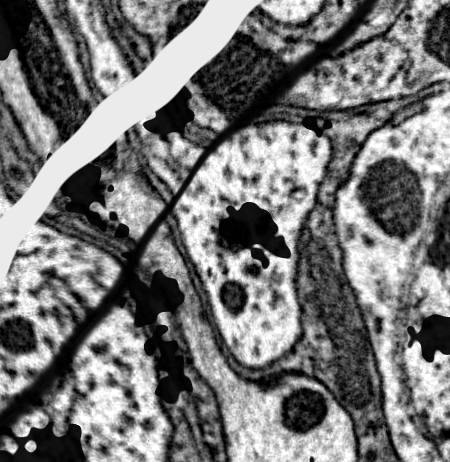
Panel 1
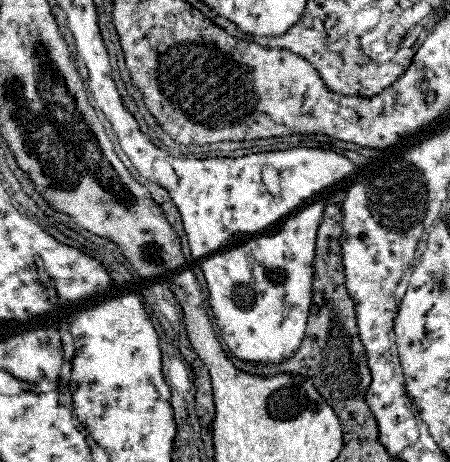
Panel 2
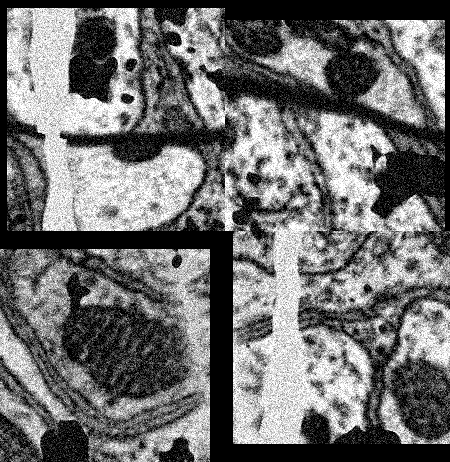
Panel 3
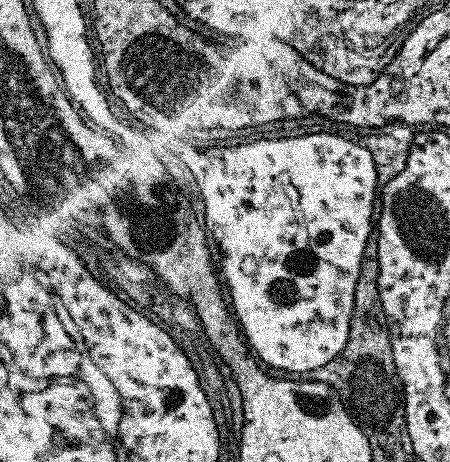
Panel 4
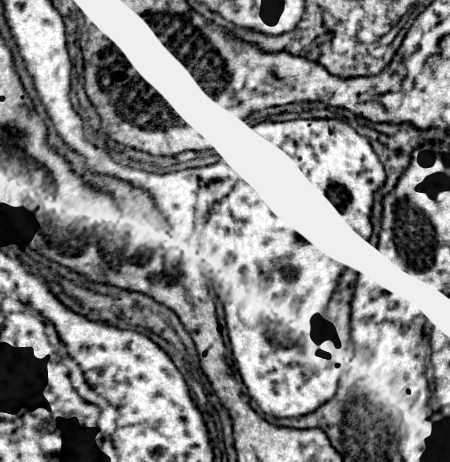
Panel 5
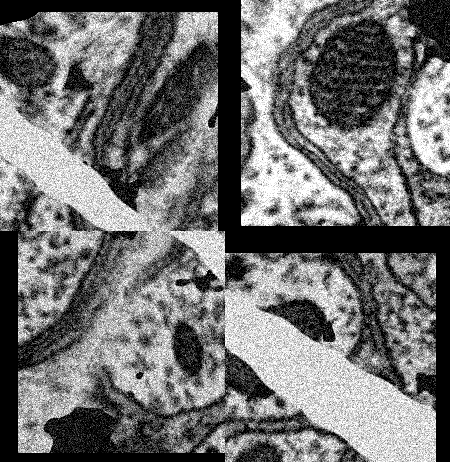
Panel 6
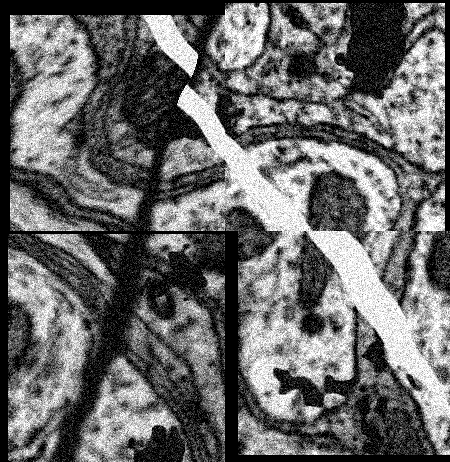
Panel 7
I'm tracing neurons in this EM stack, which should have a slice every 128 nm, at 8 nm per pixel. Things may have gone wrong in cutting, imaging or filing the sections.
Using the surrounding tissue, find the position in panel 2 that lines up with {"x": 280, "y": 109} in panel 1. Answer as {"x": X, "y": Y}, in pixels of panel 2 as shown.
{"x": 295, "y": 134}

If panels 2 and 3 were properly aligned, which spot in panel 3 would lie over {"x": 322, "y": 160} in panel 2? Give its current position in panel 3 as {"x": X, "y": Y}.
{"x": 308, "y": 331}

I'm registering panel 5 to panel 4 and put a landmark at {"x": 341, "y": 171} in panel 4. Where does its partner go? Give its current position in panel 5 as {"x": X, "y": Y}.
{"x": 340, "y": 155}

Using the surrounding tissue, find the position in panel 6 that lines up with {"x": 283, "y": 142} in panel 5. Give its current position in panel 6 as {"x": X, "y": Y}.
{"x": 344, "y": 219}

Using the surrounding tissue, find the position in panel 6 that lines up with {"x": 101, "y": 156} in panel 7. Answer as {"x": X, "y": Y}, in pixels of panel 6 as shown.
{"x": 285, "y": 52}

